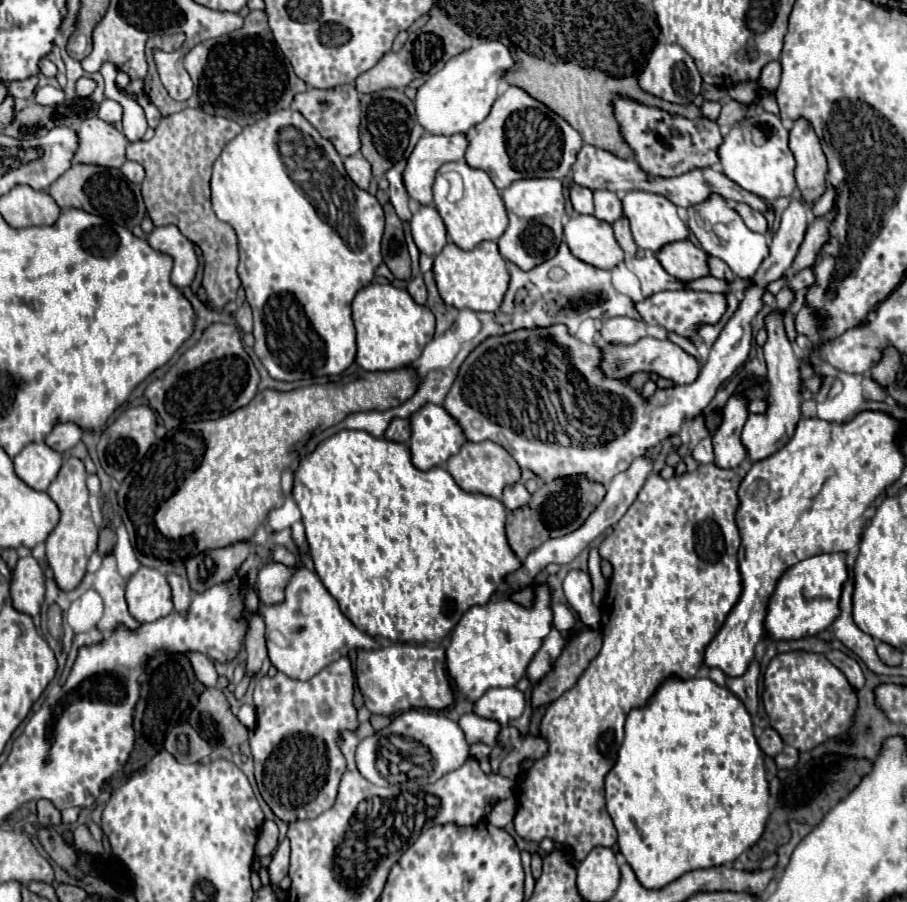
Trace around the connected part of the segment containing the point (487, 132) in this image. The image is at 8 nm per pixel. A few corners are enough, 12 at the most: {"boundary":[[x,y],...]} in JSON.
{"boundary":[[508,86],[466,136],[498,190],[564,178],[580,134]]}

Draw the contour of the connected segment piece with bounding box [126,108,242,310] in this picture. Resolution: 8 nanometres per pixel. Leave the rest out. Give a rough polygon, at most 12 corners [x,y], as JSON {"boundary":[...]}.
{"boundary":[[184,108],[126,158],[142,164],[154,226],[200,246],[214,310],[236,298],[236,232],[210,174],[242,132]]}

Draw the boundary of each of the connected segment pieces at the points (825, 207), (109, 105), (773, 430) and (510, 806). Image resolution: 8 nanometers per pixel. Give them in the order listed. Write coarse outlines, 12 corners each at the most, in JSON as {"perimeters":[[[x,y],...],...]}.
{"perimeters":[[[828,185],[816,201],[813,213],[825,215],[833,206],[836,190]],[[102,100],[98,118],[108,124],[122,120],[122,106],[114,100]],[[784,316],[764,318],[768,414],[750,414],[742,444],[758,462],[800,420],[800,362]],[[516,798],[500,800],[488,822],[504,828],[514,820]]]}

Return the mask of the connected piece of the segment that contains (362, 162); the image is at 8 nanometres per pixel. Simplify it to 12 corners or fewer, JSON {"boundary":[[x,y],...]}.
{"boundary":[[362,154],[344,160],[356,186],[366,190],[372,180],[368,160]]}

